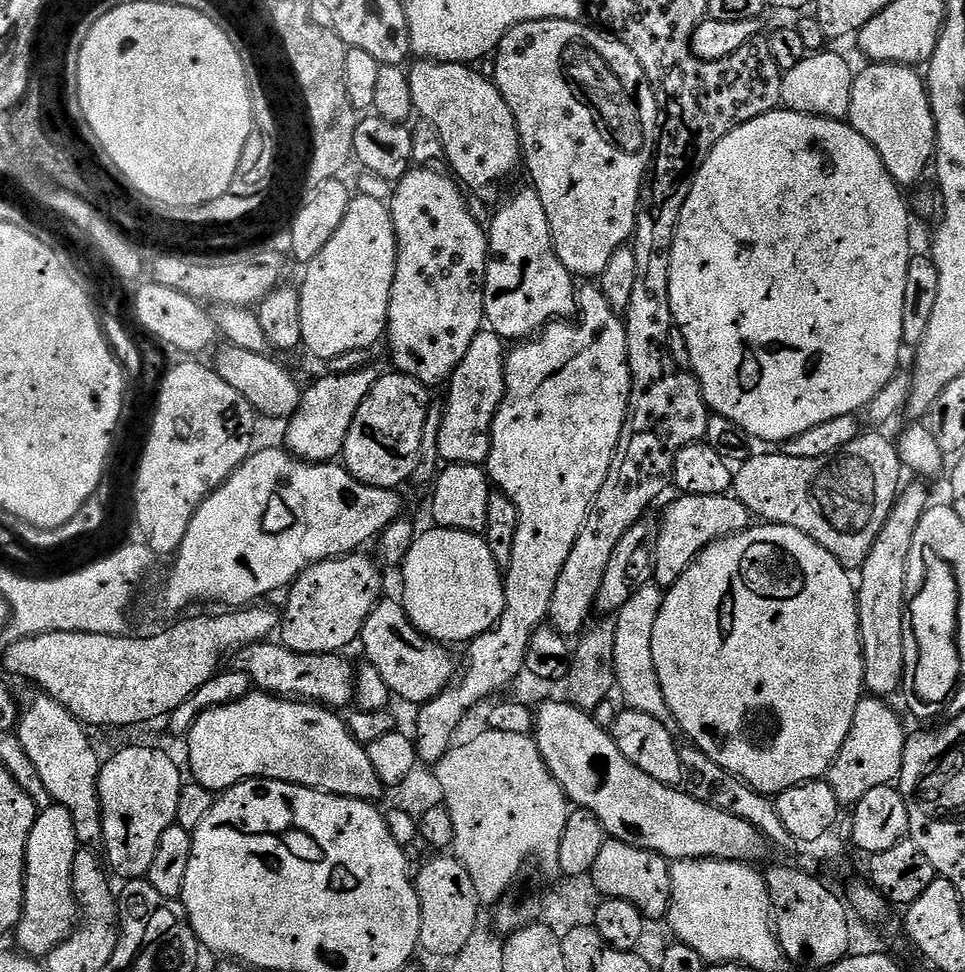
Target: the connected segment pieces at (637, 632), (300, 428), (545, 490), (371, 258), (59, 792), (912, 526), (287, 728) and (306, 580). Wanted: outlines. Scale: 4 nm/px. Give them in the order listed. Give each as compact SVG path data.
M655 583L642 586L620 607L615 613L616 633L614 634L614 670L616 671L616 688L624 695L625 705L638 710L642 714L650 714L650 718L658 718L666 730L674 734L680 732L674 714L670 714L670 706L666 706L666 698L662 694L662 686L658 682L658 674L654 670L654 622L658 622L660 607L664 601L665 593L657 588Z
M365 366L346 374L324 374L321 380L314 381L309 388L305 387L296 413L286 420L288 429L284 432L283 443L287 451L310 464L335 461L343 453L346 434L350 434L350 426L354 422L354 414L358 414L358 406L362 406L366 394L370 394L374 382L378 382L382 374L381 369L372 367Z
M581 287L578 292L578 317L577 324L568 324L567 319L560 318L555 322L549 322L536 333L535 336L517 343L516 348L507 353L504 361L504 397L500 403L500 408L496 411L496 417L492 423L492 445L490 454L486 461L486 471L488 479L499 491L505 492L514 502L518 510L518 534L514 538L514 550L512 551L512 561L504 576L504 609L500 615L500 620L495 626L483 632L477 640L471 641L467 645L468 669L451 686L444 689L442 694L438 694L434 699L423 705L416 716L416 732L414 739L416 742L417 757L425 765L435 766L449 748L453 747L456 731L460 728L460 723L464 720L464 715L471 710L475 704L480 704L483 700L491 698L495 692L503 690L507 684L512 684L525 671L524 659L527 656L528 647L531 644L532 635L547 621L548 611L550 610L550 598L554 598L554 585L558 582L558 574L562 574L562 566L566 566L566 558L570 558L570 550L574 550L574 542L578 542L578 534L584 529L584 523L588 517L588 512L592 508L592 503L596 500L598 490L602 490L602 482L606 482L608 471L612 465L612 459L616 453L616 447L622 434L622 426L628 417L628 403L632 397L632 371L628 365L628 343L626 342L626 330L624 320L612 309L610 302L600 293L599 287Z
M353 195L346 218L342 218L342 226L338 226L334 238L326 242L322 254L303 269L304 281L298 284L302 318L300 342L305 349L308 347L309 354L327 362L338 358L338 354L350 354L350 350L362 352L371 349L371 344L379 340L381 343L388 331L388 303L395 269L396 235L389 205L376 196Z
M37 691L35 695L29 698L25 708L23 705L18 716L18 737L22 748L38 770L51 799L70 810L77 845L84 850L99 849L104 842L104 815L100 809L99 790L101 757L96 757L92 749L89 729L76 720L66 706L44 692Z
M912 482L897 495L896 505L886 518L866 562L858 570L858 595L856 609L860 623L860 645L864 659L864 687L873 697L891 698L901 691L904 682L904 621L906 619L906 585L908 584L908 559L914 546L914 530L918 530L918 522L930 506L927 483Z
M254 690L238 702L199 713L186 734L186 740L191 779L216 794L228 791L246 779L286 781L334 796L354 797L369 802L379 801L378 798L386 790L371 765L367 747L349 734L345 719L325 705Z
M353 554L351 556L336 556L333 560L323 560L317 564L311 564L304 573L300 575L292 585L287 589L286 595L288 595L288 605L284 608L284 616L282 612L282 619L278 624L278 636L282 641L285 648L290 649L291 652L301 652L302 654L326 654L327 652L334 652L337 654L343 653L343 648L348 648L351 644L355 645L360 638L360 631L362 626L366 622L366 618L374 610L374 606L379 604L382 599L382 593L380 593L380 572L377 561L373 559L371 555L360 556L364 554Z

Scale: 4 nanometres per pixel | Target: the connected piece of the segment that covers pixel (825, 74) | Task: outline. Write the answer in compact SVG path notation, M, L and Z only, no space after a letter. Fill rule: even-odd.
M830 50L805 55L793 69L785 71L780 81L780 104L787 111L807 116L824 116L827 120L844 120L850 110L854 68Z

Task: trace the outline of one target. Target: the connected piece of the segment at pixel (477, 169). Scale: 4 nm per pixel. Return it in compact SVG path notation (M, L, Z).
M417 59L415 63L408 72L412 106L418 116L432 123L432 128L444 147L444 156L452 167L451 175L478 199L494 199L499 194L500 187L515 174L516 167L521 167L522 164L518 126L510 106L506 106L506 98L502 98L489 77L487 80L482 73L475 72L475 67L466 64L436 64L432 60L422 59Z

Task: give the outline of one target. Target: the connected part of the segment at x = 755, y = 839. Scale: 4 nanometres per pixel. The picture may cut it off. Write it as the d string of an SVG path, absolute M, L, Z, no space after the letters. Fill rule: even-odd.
M552 700L549 704L544 704L539 709L535 709L535 729L534 739L538 750L544 759L544 765L550 770L550 774L560 783L560 789L564 791L564 795L576 808L584 808L590 814L594 814L594 818L598 818L598 822L602 822L605 833L611 839L621 840L630 846L638 846L642 850L650 850L663 856L669 862L677 860L732 860L735 864L747 864L749 866L759 865L759 860L764 860L770 853L770 845L765 840L764 835L754 826L750 826L750 822L742 822L742 818L734 818L734 814L722 814L722 810L714 810L714 806L706 806L706 802L698 802L698 798L694 798L690 793L681 790L679 787L663 784L658 782L658 778L650 778L650 774L644 773L643 770L638 770L638 766L634 766L634 762L630 762L630 758L626 758L622 754L622 750L618 750L618 746L612 740L612 734L609 729L598 726L598 722L591 714L582 711L580 708L575 708L571 702L563 702Z

